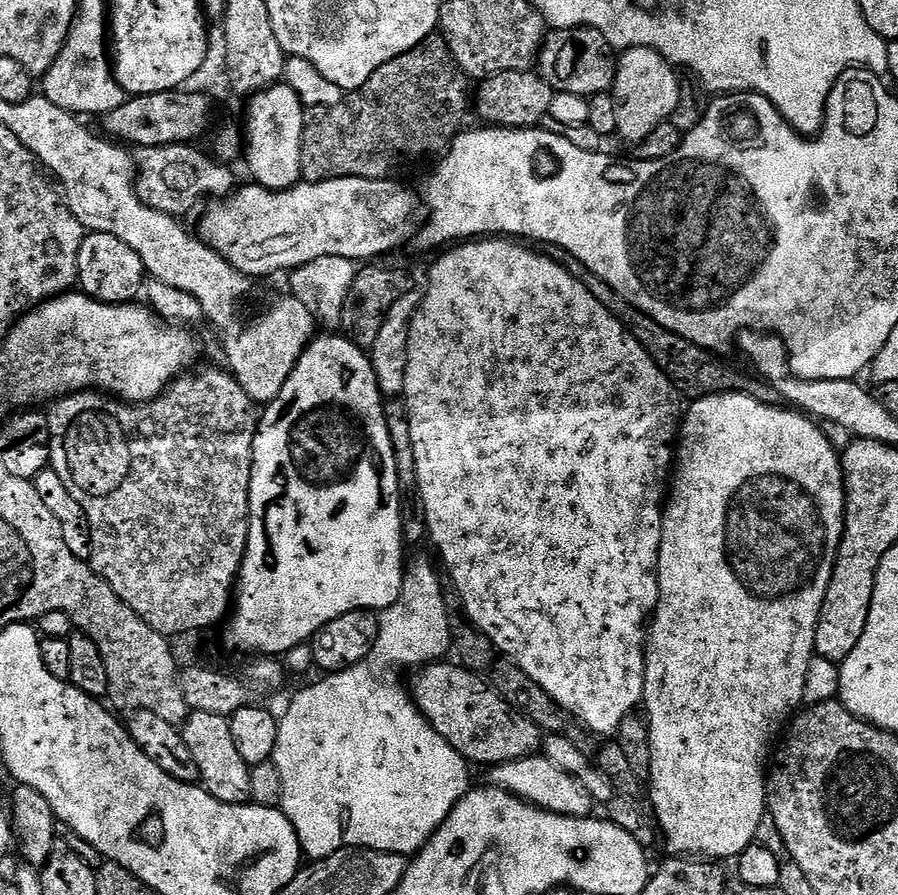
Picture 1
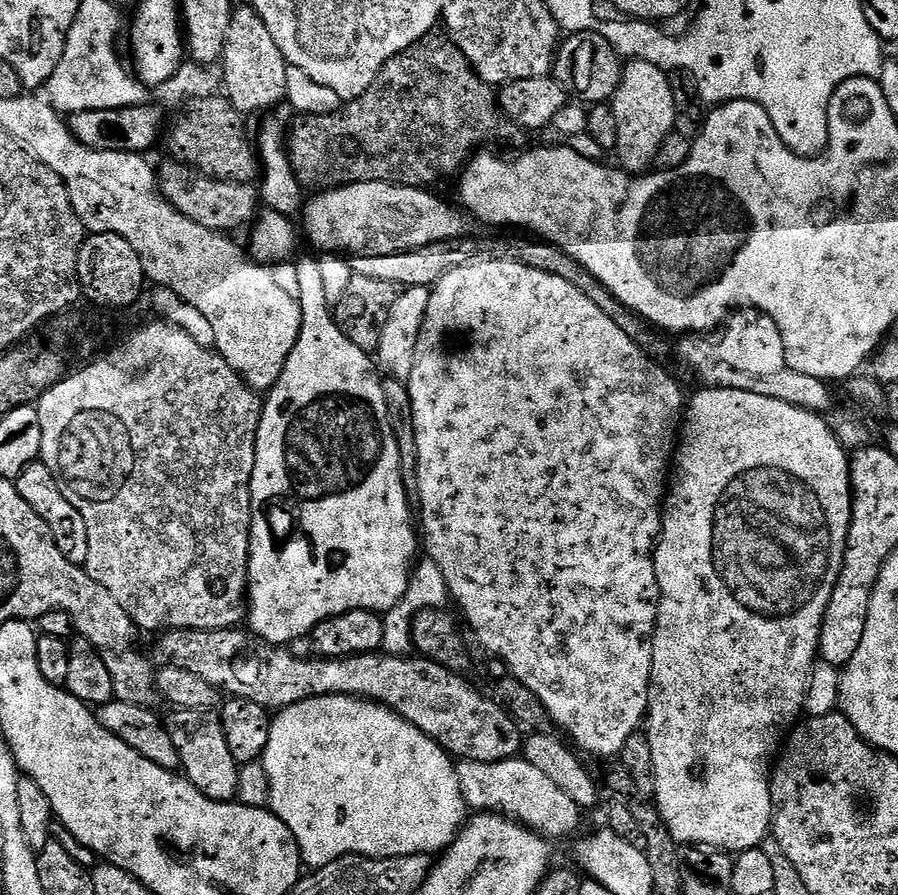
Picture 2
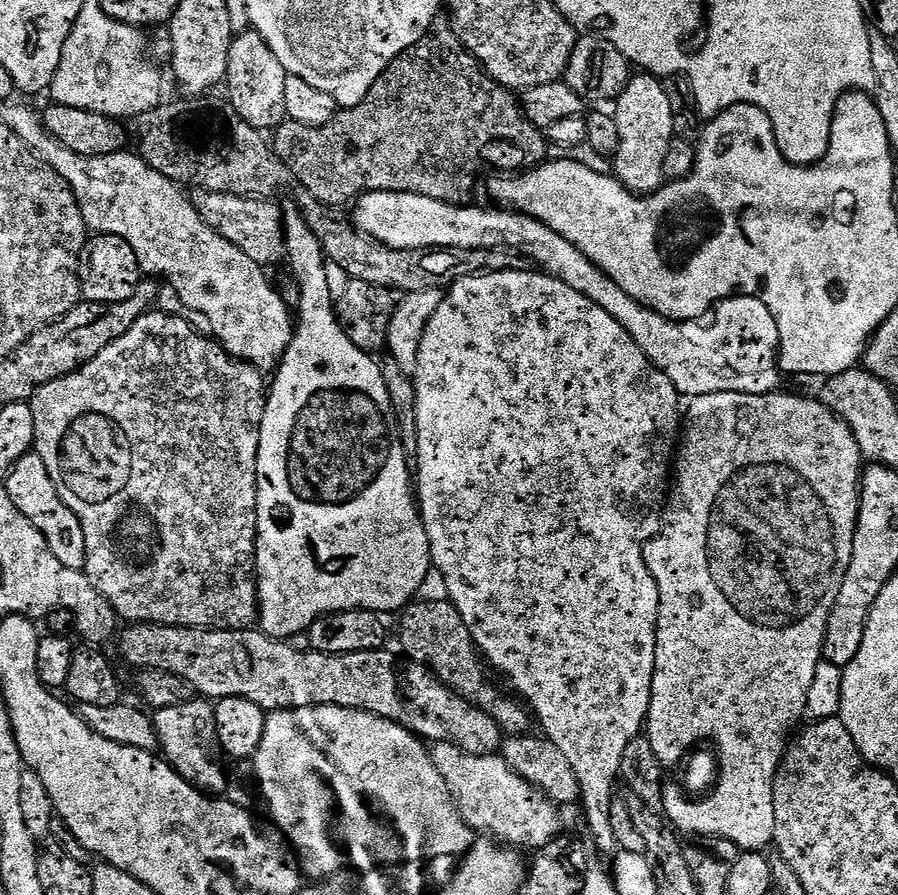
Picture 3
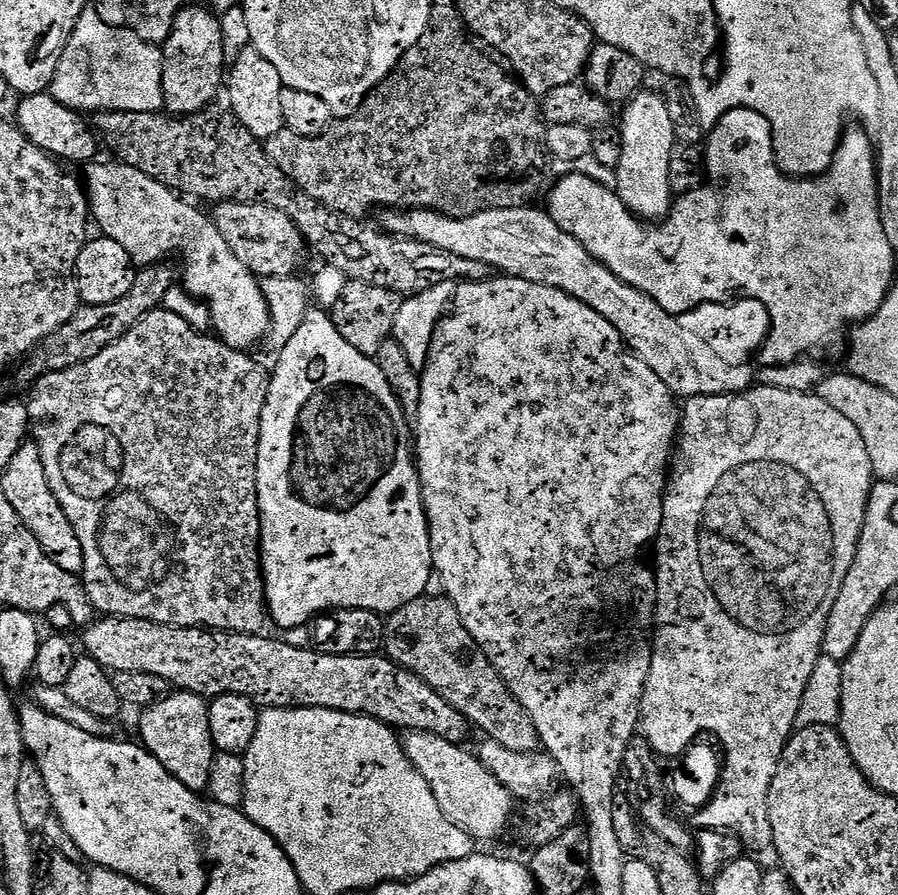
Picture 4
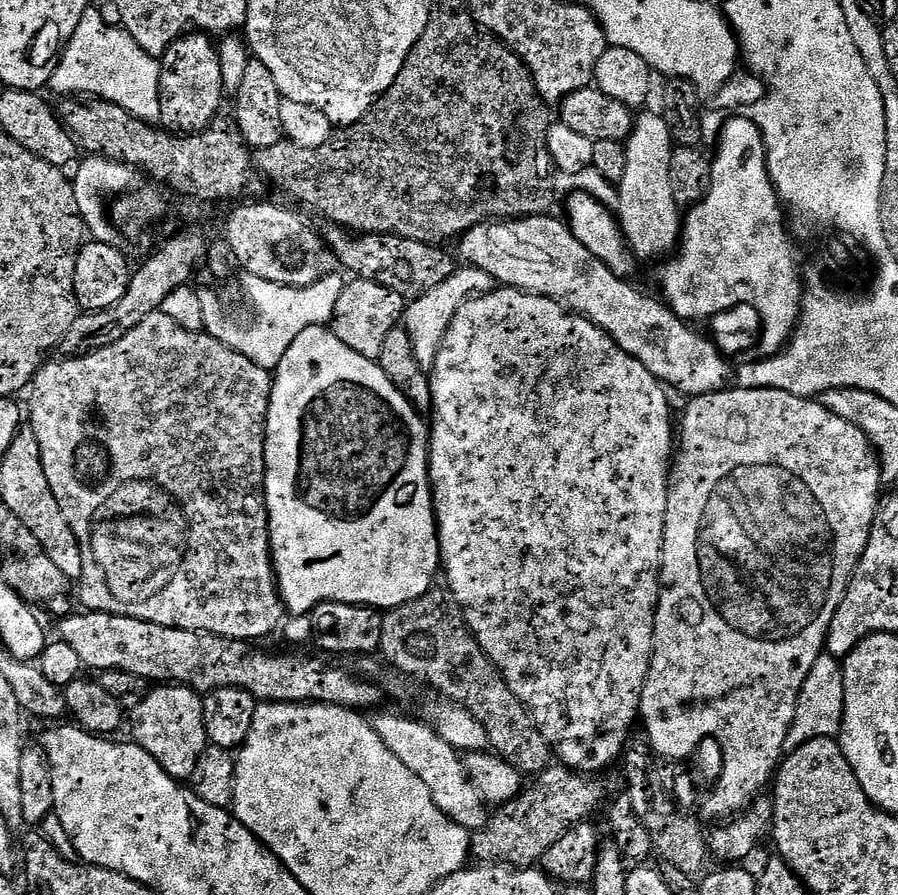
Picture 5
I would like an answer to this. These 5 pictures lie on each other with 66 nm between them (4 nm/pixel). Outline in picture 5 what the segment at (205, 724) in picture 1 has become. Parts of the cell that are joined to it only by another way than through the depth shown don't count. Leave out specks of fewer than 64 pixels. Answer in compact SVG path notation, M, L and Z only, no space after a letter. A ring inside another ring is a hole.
M156 686L142 697L130 712L131 739L162 766L162 770L177 782L187 781L194 774L204 749L209 747L204 730L204 701L190 688Z

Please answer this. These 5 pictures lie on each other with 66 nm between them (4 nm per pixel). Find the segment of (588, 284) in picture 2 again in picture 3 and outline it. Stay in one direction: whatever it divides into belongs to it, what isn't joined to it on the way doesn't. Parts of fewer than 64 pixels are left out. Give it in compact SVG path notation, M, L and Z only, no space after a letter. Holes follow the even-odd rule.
M297 191L295 207L299 208L301 216L308 223L309 230L316 235L320 243L320 249L324 252L329 261L332 260L345 272L347 279L361 280L373 284L374 287L392 289L399 294L417 292L418 290L430 290L438 288L447 289L455 280L470 278L471 276L484 276L488 272L527 272L530 268L528 257L521 256L518 252L509 252L498 248L483 248L482 250L458 250L457 248L433 248L419 252L418 250L394 250L387 248L384 244L371 240L361 232L357 232L346 220L335 220L331 211L326 210L326 205L321 200L315 200L308 192Z

